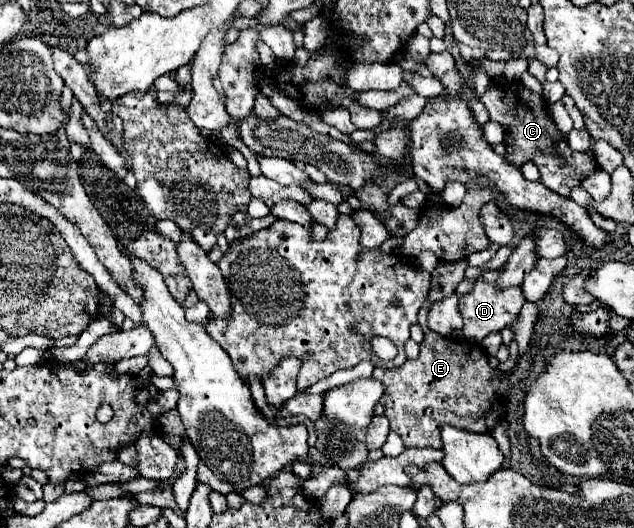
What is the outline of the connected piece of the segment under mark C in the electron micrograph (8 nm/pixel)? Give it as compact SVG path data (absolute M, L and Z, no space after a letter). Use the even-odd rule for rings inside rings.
M489 82L481 102L489 112L489 118L505 128L503 144L507 148L507 162L519 168L531 160L541 172L541 182L559 196L569 196L571 188L579 186L585 176L599 170L593 150L573 152L567 142L567 134L559 132L549 116L543 96L531 92L521 82Z

